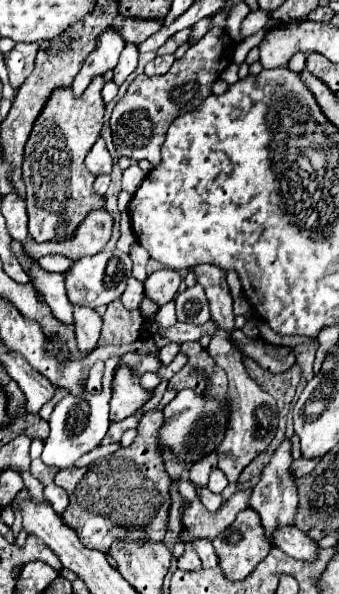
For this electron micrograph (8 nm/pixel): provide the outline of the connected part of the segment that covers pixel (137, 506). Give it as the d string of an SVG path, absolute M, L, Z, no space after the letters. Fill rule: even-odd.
M148 411L138 423L138 435L130 447L118 449L108 459L102 459L88 467L60 469L56 473L54 483L62 487L70 497L70 505L64 509L64 513L60 513L60 517L68 527L76 531L76 535L88 549L96 549L108 555L112 541L120 539L116 537L118 535L116 527L128 531L126 541L162 541L164 539L164 533L168 529L168 511L170 511L170 477L164 471L164 461L158 451L160 427L162 427L162 411Z

